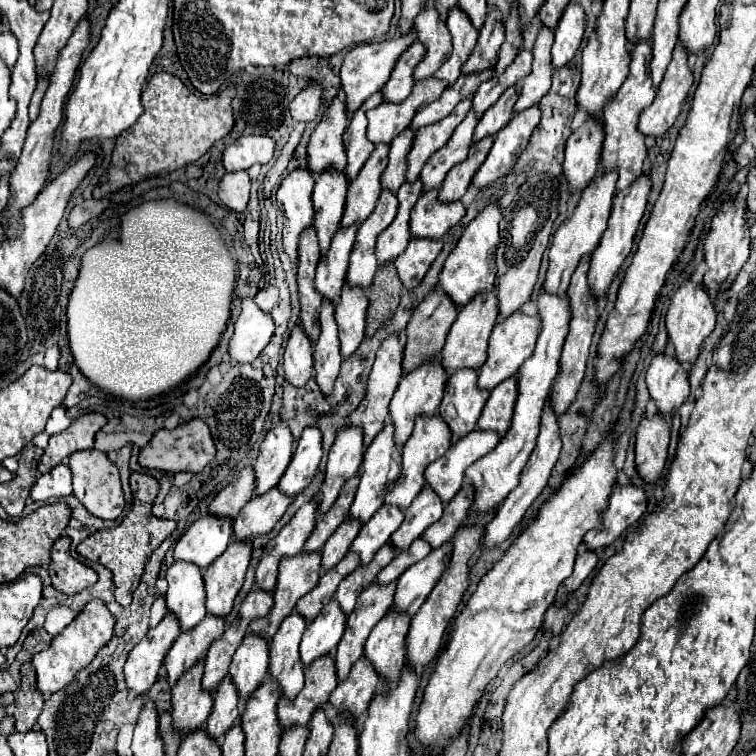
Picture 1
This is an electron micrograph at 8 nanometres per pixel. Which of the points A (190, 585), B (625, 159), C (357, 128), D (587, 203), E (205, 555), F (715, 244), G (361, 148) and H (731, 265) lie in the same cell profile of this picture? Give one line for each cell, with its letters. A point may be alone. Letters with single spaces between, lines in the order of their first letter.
A
B
C G
D
E
F H

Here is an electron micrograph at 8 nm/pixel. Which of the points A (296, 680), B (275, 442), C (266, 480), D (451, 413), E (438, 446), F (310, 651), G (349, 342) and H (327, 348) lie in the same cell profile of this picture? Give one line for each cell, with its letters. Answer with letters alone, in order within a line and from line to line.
A
B C
D
E
F
G
H

